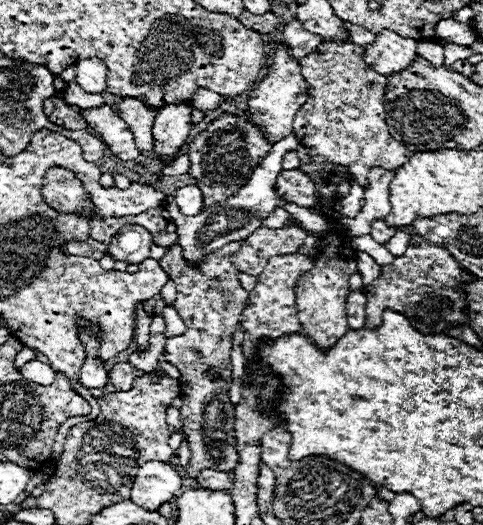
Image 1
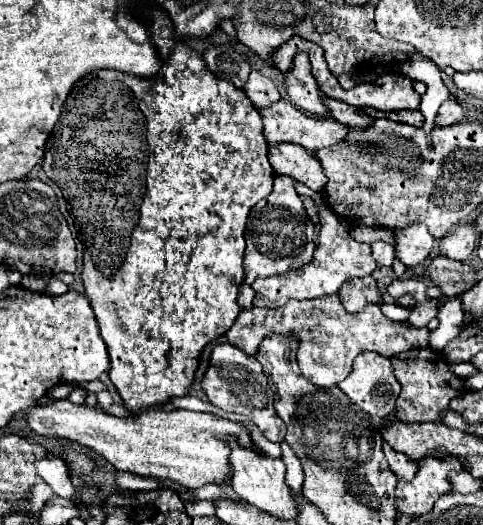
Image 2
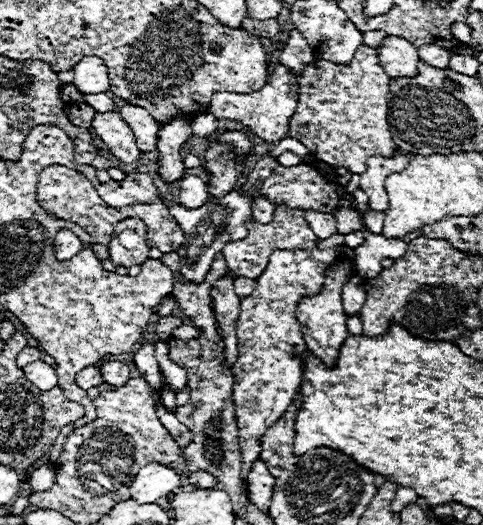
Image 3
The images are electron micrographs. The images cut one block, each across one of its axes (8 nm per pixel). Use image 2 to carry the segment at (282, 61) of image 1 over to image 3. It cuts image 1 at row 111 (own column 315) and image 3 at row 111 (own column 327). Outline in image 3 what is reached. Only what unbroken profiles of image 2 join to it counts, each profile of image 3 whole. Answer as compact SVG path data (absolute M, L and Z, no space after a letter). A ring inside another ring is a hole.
M276 64L278 68L268 76L266 86L262 90L250 92L250 94L234 94L234 92L214 92L208 112L214 114L216 118L228 118L228 120L236 120L242 122L244 128L248 132L252 132L254 136L266 140L266 142L274 142L274 140L282 140L288 136L288 124L292 114L298 108L298 90L300 84L296 80L296 76L290 72L290 68L286 68L284 64Z

